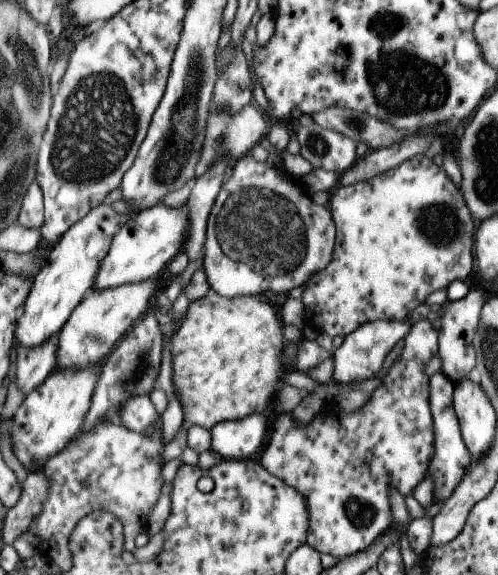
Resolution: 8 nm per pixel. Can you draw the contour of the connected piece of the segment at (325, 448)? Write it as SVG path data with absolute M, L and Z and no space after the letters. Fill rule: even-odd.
M431 317L419 319L410 324L397 347L398 354L381 375L381 383L368 400L355 411L347 413L334 402L301 425L284 411L276 416L267 433L267 444L262 448L259 463L262 468L294 487L307 500L309 529L306 544L316 552L336 559L364 550L374 539L384 533L392 524L388 490L394 488L403 496L412 490L428 474L428 465L433 455L433 420L429 409L429 376L424 373L426 362L437 354L438 330L431 327Z

